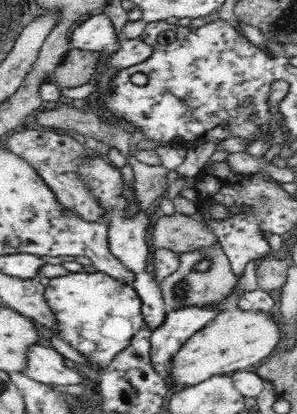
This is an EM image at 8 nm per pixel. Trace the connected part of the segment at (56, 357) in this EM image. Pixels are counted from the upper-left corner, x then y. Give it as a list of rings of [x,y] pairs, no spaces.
[[[42,344],[34,345],[29,348],[27,369],[22,373],[44,384],[81,385],[85,388],[85,376],[68,368],[64,360],[54,348]]]

